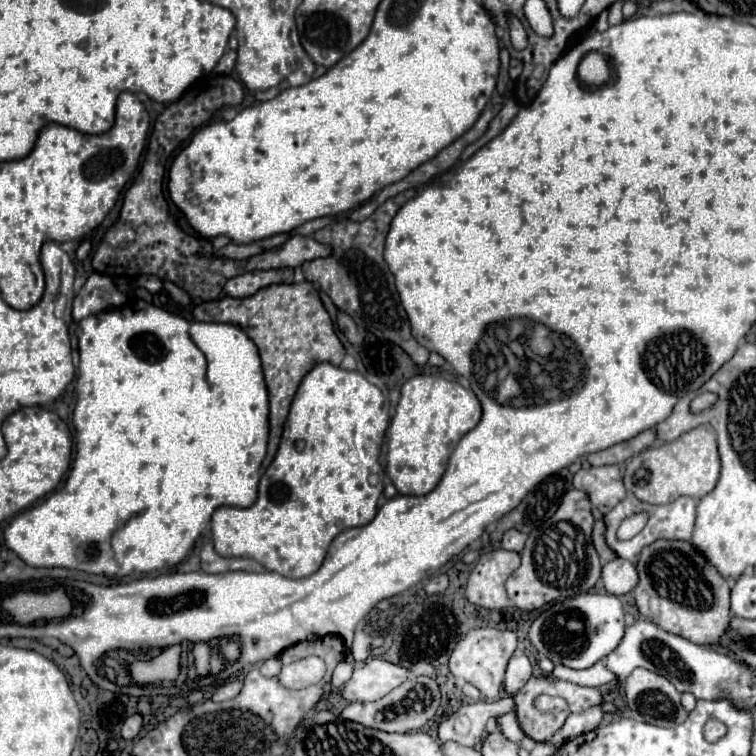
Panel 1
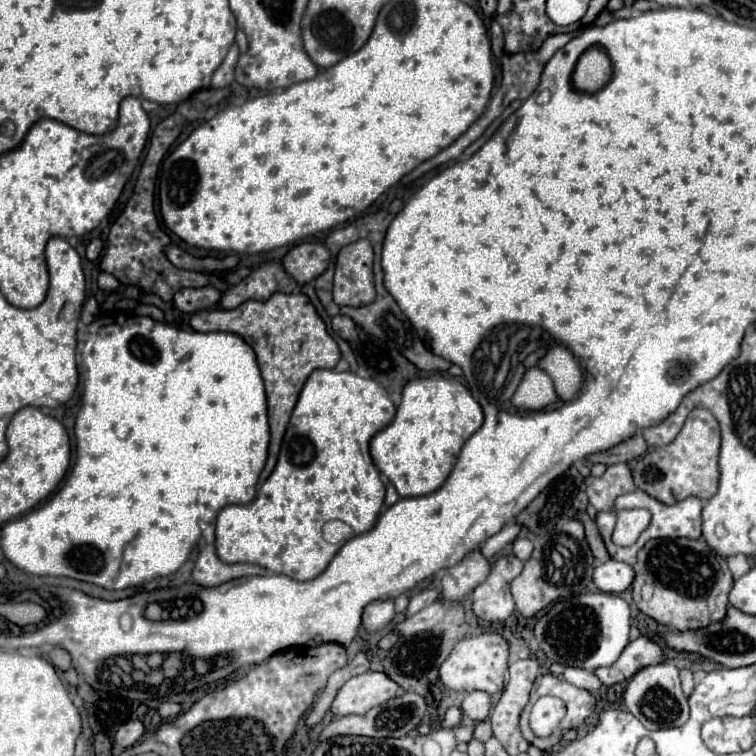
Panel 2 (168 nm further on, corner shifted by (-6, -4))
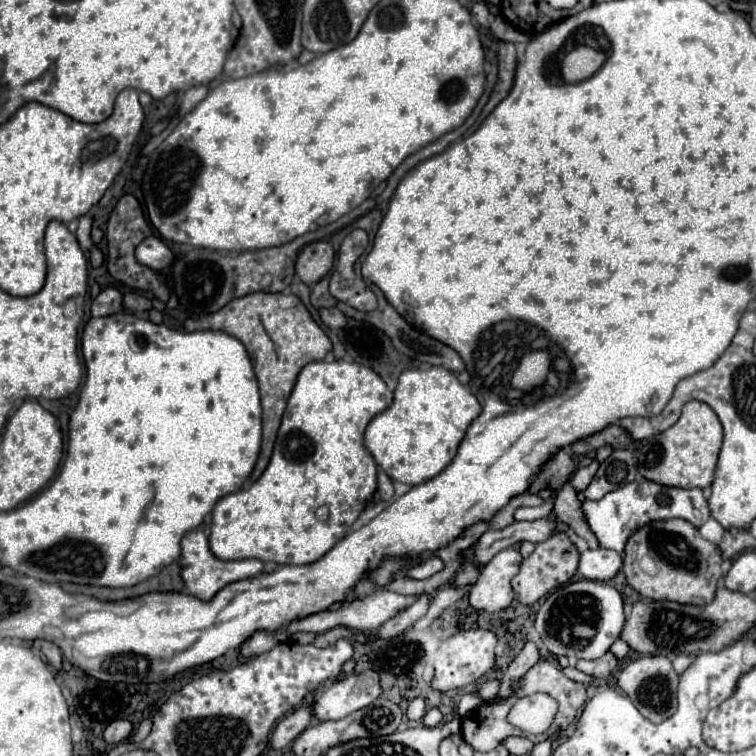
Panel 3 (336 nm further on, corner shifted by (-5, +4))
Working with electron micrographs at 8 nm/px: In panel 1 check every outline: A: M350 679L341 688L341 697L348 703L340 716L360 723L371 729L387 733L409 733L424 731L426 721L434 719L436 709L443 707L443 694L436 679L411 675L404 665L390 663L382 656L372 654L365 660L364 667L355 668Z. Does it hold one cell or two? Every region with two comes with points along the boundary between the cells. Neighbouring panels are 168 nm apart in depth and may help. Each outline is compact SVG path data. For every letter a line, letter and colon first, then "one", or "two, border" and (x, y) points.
A: two, border (411, 675), (382, 698), (366, 702), (352, 701), (348, 703)

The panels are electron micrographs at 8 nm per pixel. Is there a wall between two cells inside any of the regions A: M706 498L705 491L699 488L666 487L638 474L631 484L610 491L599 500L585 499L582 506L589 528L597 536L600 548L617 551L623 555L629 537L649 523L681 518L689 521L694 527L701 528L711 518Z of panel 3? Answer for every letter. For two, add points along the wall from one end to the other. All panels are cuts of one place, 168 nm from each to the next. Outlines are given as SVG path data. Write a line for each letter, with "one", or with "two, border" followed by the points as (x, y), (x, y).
A: one

